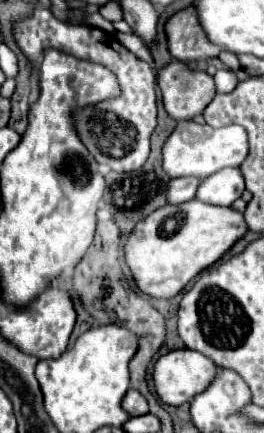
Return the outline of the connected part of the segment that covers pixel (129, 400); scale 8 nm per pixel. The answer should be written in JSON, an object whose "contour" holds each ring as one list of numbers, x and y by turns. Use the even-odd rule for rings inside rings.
{"contour":[[130,389,128,395,124,397,124,409,126,409,130,415,134,415,134,417,146,415,146,413,148,413,148,401,146,401,146,397,144,397,140,391]]}

